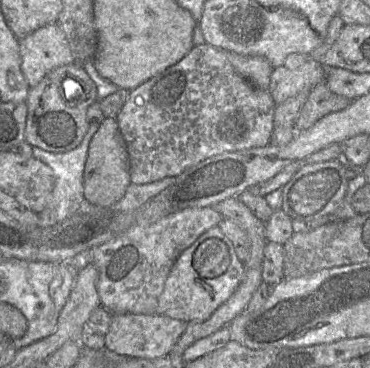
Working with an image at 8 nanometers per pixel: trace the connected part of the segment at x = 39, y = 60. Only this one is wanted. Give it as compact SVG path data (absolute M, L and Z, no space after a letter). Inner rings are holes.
M58 22L45 25L18 41L21 70L30 88L50 70L76 62Z

